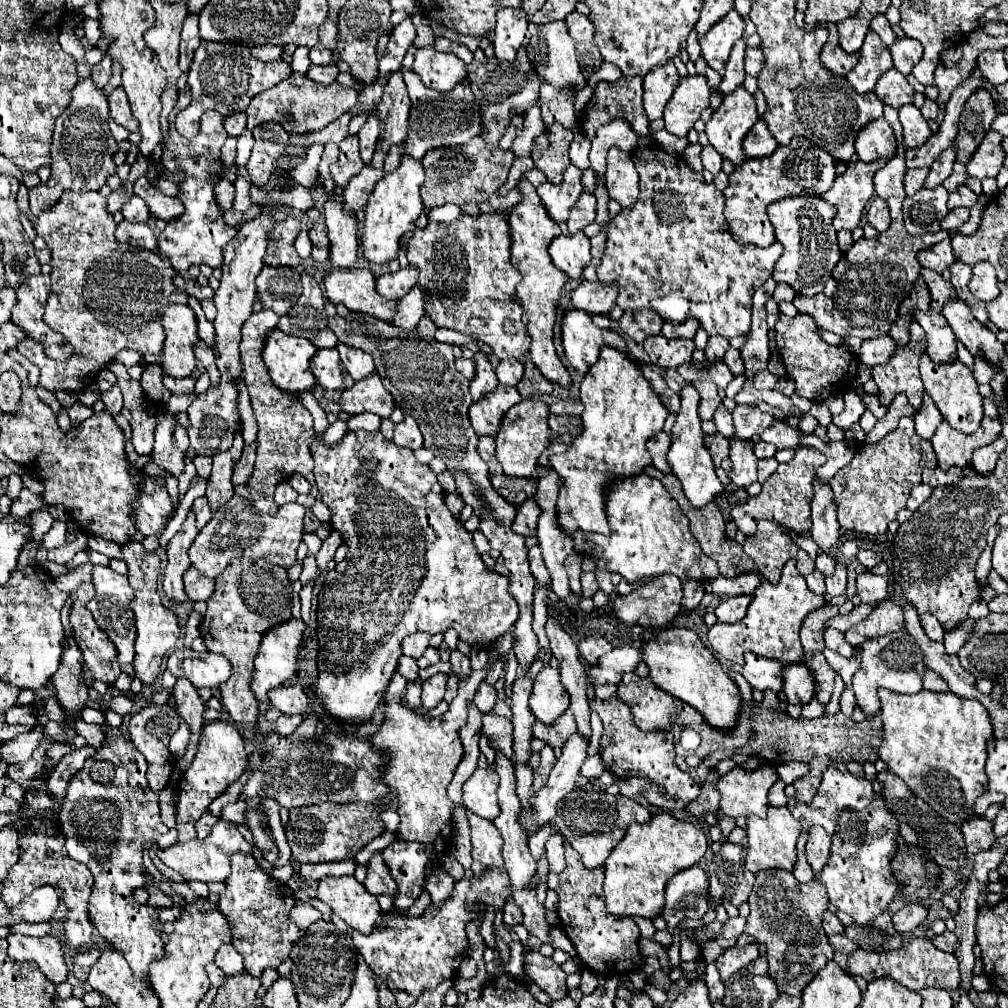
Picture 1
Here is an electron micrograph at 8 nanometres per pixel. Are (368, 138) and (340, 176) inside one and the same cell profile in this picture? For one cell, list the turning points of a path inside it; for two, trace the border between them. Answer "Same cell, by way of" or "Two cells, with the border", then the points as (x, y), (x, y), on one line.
Two cells, with the border (357, 135), (360, 142), (360, 157), (366, 165)

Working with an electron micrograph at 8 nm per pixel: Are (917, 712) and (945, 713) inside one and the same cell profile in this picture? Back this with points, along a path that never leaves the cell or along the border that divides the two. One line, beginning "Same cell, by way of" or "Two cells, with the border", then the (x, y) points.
Same cell, by way of (931, 720)

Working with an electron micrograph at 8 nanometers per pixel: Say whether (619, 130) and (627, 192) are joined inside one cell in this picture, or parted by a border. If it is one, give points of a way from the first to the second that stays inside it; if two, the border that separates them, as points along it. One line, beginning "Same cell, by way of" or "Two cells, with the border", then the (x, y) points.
Two cells, with the border (604, 183), (606, 174), (606, 159), (609, 150), (615, 147), (619, 148), (619, 150), (624, 150), (625, 152), (631, 153)

